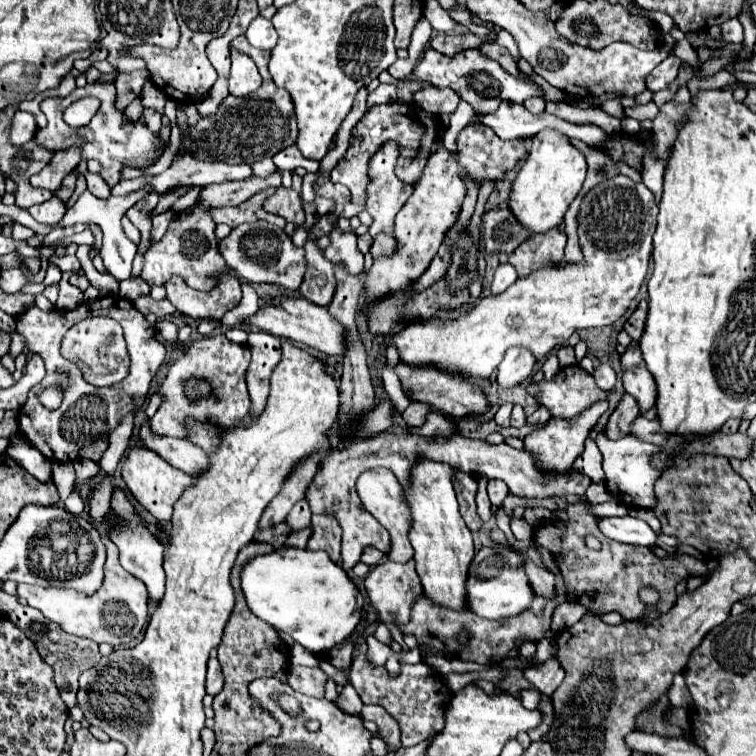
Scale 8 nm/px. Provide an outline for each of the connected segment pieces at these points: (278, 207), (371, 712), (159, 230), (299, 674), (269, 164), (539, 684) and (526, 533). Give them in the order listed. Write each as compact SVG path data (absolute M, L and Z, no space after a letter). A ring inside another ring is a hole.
M278 187L275 193L264 202L264 208L272 214L284 216L288 222L292 222L296 226L304 226L306 214L304 214L304 208L302 208L302 198L293 189Z
M364 706L360 716L362 716L364 720L372 720L372 722L378 724L380 736L384 738L384 742L388 744L390 750L400 746L400 728L398 728L398 722L396 722L384 708L378 708L378 706Z
M172 210L154 216L154 220L152 220L152 232L150 232L150 246L156 244L158 238L166 232L166 228L170 226L170 220L172 220L172 218L174 218L174 212L172 212Z
M290 666L288 672L288 684L302 694L322 698L324 696L324 684L328 676L320 668L306 668L306 666Z
M264 158L264 160L260 160L260 162L254 162L254 164L252 164L252 170L254 170L254 174L256 174L258 178L264 178L264 176L274 174L274 172L276 172L276 166L274 166L272 158Z
M550 658L544 664L526 670L524 678L530 684L534 684L542 694L550 696L560 686L560 682L564 680L564 668L558 664L556 658Z
M512 518L510 528L518 540L525 541L532 538L532 527L523 518Z

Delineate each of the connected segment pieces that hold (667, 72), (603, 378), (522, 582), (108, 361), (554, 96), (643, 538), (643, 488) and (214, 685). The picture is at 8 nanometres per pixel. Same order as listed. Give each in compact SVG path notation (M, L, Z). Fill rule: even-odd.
M668 56L664 62L660 62L660 64L652 70L650 76L646 78L648 90L658 92L658 90L668 88L668 84L674 82L676 76L678 76L678 68L680 68L680 58Z
M600 364L594 370L594 380L596 380L598 388L602 388L604 392L610 392L614 388L614 382L616 382L616 372L608 364Z
M482 548L476 552L470 572L468 572L468 584L466 584L466 598L470 602L470 610L482 618L502 620L512 618L530 608L534 600L534 588L530 586L530 580L526 576L526 570L522 568L524 556L516 552L514 548Z
M88 317L72 326L62 341L62 356L78 364L84 378L94 386L110 386L122 382L130 372L130 358L122 336L122 326L110 317Z
M534 73L534 76L528 76L537 85L539 85L545 92L546 99L552 102L564 102L566 100L566 94L558 90L557 88L551 86L546 82L541 76Z
M604 516L598 520L598 530L618 542L624 544L634 544L634 546L652 546L656 544L656 532L652 532L652 528L638 518L632 516Z
M604 432L596 436L596 444L602 452L602 468L606 474L606 488L608 492L634 508L652 508L654 506L654 482L658 480L660 472L650 466L652 454L660 448L654 444L646 444L634 436L624 436L622 440L610 440Z
M208 660L208 676L206 676L206 692L216 696L224 686L224 676L218 660Z

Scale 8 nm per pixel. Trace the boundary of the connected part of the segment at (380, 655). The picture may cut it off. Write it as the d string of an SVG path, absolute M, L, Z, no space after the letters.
M368 636L366 638L366 644L368 644L368 660L370 660L370 664L384 666L386 660L390 658L390 652L392 652L390 646L378 642L374 636Z

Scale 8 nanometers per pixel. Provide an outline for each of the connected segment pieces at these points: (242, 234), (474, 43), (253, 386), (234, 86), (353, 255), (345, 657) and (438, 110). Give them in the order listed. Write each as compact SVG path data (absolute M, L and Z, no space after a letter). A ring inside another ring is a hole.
M256 220L252 224L236 226L226 238L220 240L220 254L226 260L228 268L238 274L238 278L254 284L254 282L268 282L278 284L286 290L298 290L304 278L306 260L304 248L292 244L290 236L280 228L266 220Z
M438 34L430 42L430 46L434 50L438 50L438 52L442 52L446 56L456 56L458 52L464 52L466 48L478 48L480 44L482 44L482 40L478 36L474 36L474 34L468 34L468 36L450 36L450 38Z
M262 330L250 332L248 346L252 350L252 364L248 368L248 392L252 398L254 412L260 412L268 398L268 380L274 364L280 360L280 338L274 334L266 334Z
M244 54L244 66L238 70L238 74L234 76L232 72L232 80L230 80L230 94L234 96L248 96L252 92L256 92L262 84L262 76L256 68L256 64Z
M334 228L330 232L330 246L324 250L324 256L332 264L344 264L352 274L362 272L364 256L356 248L356 234L354 232L342 232L340 228Z
M344 644L344 646L340 646L340 648L330 650L328 660L330 660L336 668L344 670L344 668L350 668L352 656L354 656L354 646L352 646L352 644ZM332 658L334 658L334 660L332 660Z
M424 86L414 94L414 102L432 112L432 114L452 114L458 104L460 104L460 96L452 90L452 88L434 88L434 86Z

